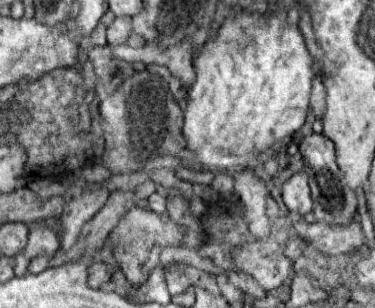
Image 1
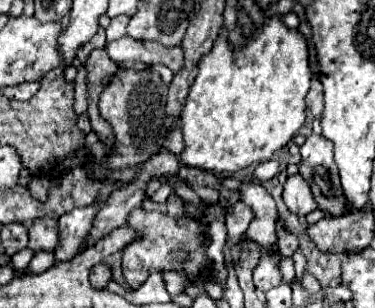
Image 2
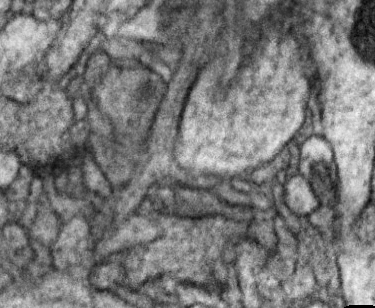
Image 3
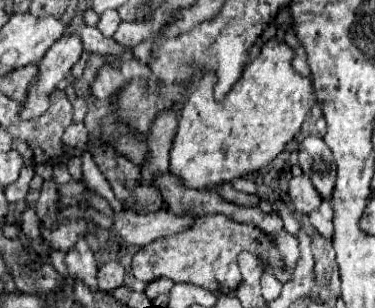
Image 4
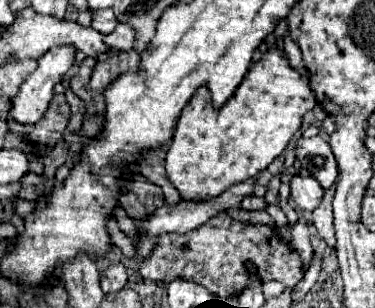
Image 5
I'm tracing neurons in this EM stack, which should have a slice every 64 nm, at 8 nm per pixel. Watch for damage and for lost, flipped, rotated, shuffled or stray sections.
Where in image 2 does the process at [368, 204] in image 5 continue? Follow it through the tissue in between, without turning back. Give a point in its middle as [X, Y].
[353, 233]

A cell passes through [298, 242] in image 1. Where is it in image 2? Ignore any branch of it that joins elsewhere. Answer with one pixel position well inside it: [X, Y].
[290, 243]

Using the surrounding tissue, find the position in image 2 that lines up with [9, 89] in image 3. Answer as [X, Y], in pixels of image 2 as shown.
[9, 89]

